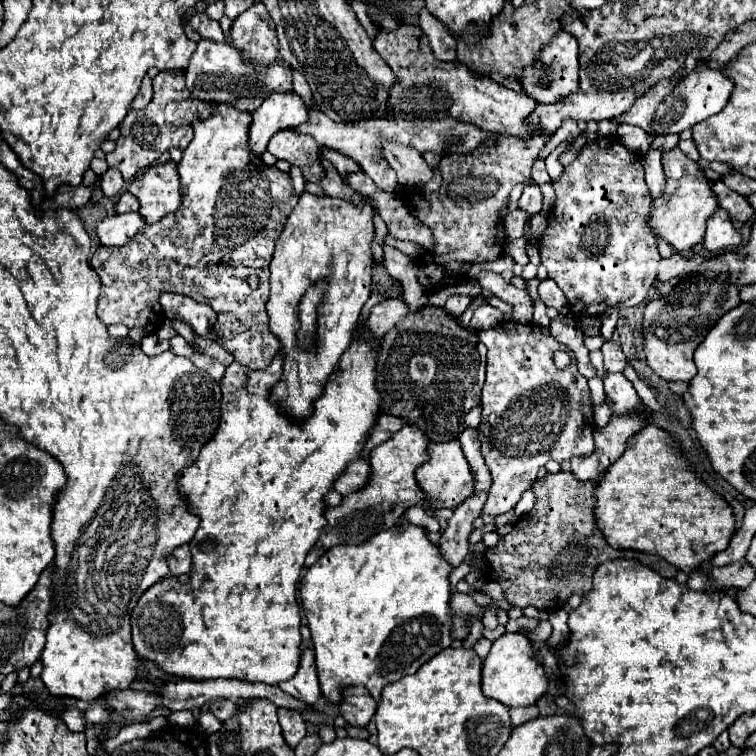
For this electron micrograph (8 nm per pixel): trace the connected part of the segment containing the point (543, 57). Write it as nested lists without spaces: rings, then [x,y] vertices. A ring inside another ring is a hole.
[[[560,30],[534,58],[530,66],[524,68],[518,84],[522,92],[536,100],[538,104],[556,104],[558,98],[566,98],[568,94],[578,90],[578,42],[568,32]]]

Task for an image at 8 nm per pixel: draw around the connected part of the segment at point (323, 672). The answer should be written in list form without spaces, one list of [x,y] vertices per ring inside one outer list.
[[[400,522],[398,526],[394,526],[390,530],[384,530],[378,536],[372,536],[370,540],[366,540],[366,544],[332,548],[330,552],[324,552],[312,568],[306,570],[304,578],[300,580],[300,598],[302,598],[302,606],[306,610],[306,620],[310,622],[310,632],[312,632],[314,652],[316,652],[316,668],[318,668],[320,692],[330,704],[340,704],[342,702],[342,690],[348,688],[348,686],[358,686],[358,684],[366,686],[374,700],[380,700],[380,690],[386,684],[396,682],[402,676],[414,674],[424,662],[428,662],[432,656],[436,656],[438,652],[442,652],[444,648],[448,648],[452,644],[452,638],[450,638],[452,616],[450,616],[450,608],[448,608],[448,600],[452,596],[450,582],[448,582],[450,572],[452,572],[452,568],[446,564],[446,560],[442,560],[442,556],[438,556],[438,546],[432,544],[426,538],[426,530],[420,528],[420,526],[408,524],[408,522]]]

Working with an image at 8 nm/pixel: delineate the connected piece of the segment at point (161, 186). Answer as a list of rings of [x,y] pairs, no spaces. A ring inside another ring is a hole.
[[[174,162],[146,170],[138,176],[128,192],[140,202],[140,216],[146,224],[154,224],[170,212],[178,210],[180,190],[178,190],[178,172]]]

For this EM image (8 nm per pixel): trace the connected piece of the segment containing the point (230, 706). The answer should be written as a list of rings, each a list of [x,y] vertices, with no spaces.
[[[216,700],[216,702],[210,704],[210,712],[216,714],[218,720],[226,722],[226,720],[230,720],[234,714],[238,714],[238,708],[236,708],[236,704],[230,702],[230,700]]]

